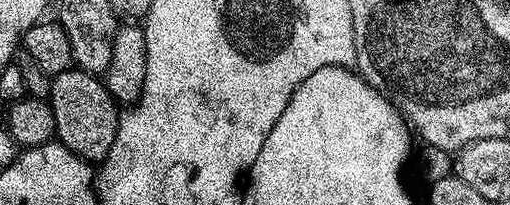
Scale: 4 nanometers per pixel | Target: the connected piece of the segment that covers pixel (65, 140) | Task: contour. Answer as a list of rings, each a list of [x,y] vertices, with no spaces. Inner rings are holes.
[[[80,69],[59,73],[52,76],[47,101],[55,113],[55,139],[60,146],[86,161],[100,161],[111,153],[119,122],[119,104],[105,86],[104,78]]]

